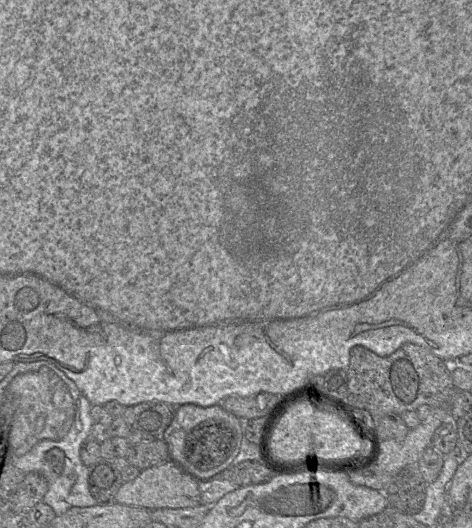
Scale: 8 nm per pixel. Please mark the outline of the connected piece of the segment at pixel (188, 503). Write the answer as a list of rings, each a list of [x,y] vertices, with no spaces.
[[[168,461],[140,470],[134,480],[121,483],[116,493],[116,503],[149,510],[190,508],[201,505],[201,493],[199,485]]]

